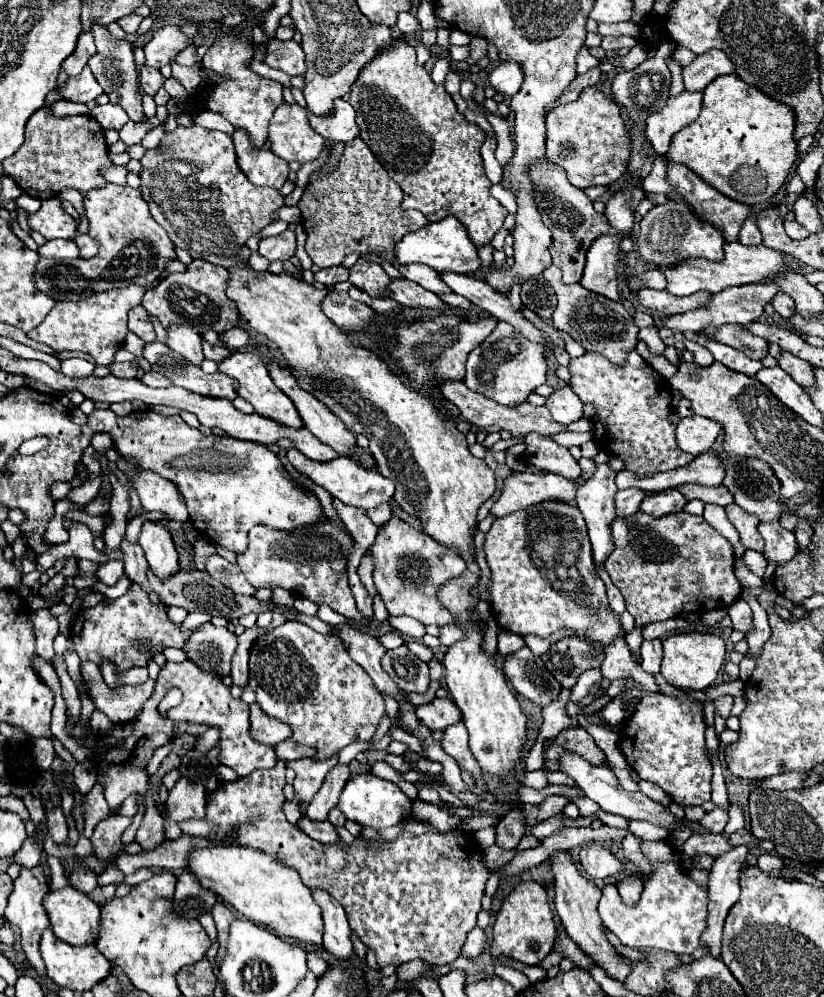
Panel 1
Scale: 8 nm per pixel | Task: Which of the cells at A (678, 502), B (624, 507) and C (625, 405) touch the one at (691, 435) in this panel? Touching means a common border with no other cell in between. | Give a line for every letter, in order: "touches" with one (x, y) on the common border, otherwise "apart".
A: apart
B: apart
C: touches (679, 446)

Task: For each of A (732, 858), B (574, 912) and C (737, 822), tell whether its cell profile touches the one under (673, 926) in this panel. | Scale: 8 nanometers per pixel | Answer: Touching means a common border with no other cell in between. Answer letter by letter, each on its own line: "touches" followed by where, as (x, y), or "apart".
A: touches (708, 915)
B: touches (597, 910)
C: apart

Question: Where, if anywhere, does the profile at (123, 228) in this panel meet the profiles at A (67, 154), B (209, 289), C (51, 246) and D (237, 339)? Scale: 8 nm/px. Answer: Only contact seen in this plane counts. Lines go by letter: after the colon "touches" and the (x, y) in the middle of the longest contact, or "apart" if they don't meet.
A: touches (95, 187)
B: touches (156, 281)
C: touches (59, 259)
D: apart

